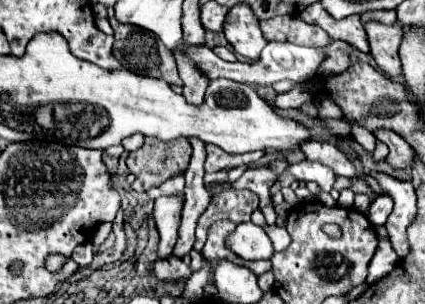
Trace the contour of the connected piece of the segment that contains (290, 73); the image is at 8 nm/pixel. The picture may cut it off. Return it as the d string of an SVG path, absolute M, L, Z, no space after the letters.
M269 42L261 54L261 58L253 64L241 64L241 62L225 62L221 60L219 56L213 56L213 52L203 46L199 48L199 68L209 76L209 80L215 80L215 78L229 78L229 80L235 80L235 82L243 82L243 84L255 84L255 86L271 86L275 84L277 80L293 80L293 82L307 82L309 78L313 78L317 74L317 68L319 64L327 58L329 52L333 52L335 48L347 48L347 50L353 50L353 46L347 46L345 42L331 42L331 46L327 48L303 48L303 46L295 46L295 44L283 44L283 42Z

